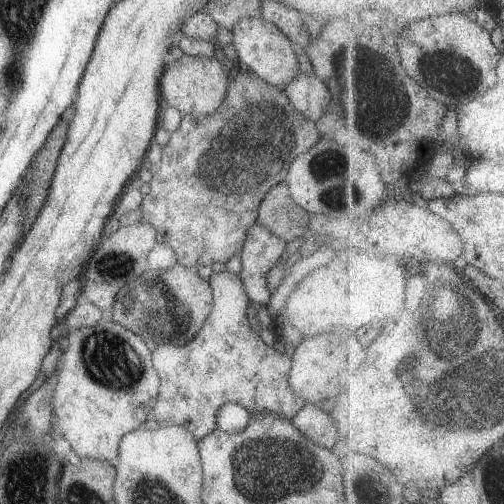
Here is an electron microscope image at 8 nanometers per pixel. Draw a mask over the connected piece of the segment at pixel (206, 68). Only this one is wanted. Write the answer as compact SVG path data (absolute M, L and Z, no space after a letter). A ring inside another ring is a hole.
M183 54L171 66L165 66L158 80L158 94L163 105L177 110L182 116L190 113L212 114L223 101L227 89L227 74L221 63L212 58Z

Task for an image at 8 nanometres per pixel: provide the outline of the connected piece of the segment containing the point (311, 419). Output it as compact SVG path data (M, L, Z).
M305 404L291 418L291 425L315 445L329 450L339 449L336 428L328 416L326 405Z

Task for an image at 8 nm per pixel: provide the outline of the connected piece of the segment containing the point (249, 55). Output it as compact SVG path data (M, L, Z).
M244 17L235 22L231 33L231 44L237 53L238 67L252 71L258 78L265 80L265 83L281 90L297 75L299 69L294 55L296 47L272 23L262 20L261 17Z

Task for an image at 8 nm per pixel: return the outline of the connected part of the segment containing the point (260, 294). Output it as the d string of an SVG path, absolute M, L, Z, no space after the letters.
M256 222L249 228L245 242L241 250L241 272L239 274L241 285L249 302L266 306L269 301L270 292L266 288L265 276L272 268L275 261L285 256L285 242L272 236Z

